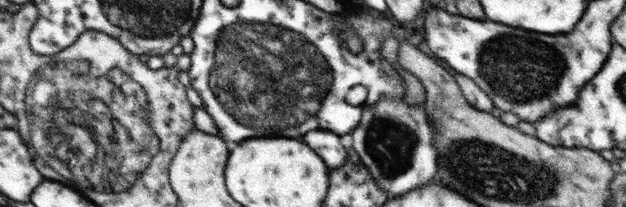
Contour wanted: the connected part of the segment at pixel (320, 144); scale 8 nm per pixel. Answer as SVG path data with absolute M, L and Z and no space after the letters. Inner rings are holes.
M317 130L317 132L307 132L303 138L327 162L331 170L341 168L347 162L348 154L343 144L339 142L337 134Z

